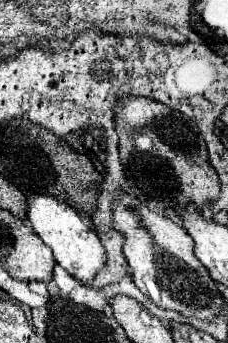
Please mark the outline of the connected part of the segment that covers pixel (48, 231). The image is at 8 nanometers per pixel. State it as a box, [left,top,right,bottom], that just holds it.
[27,193,105,283]

